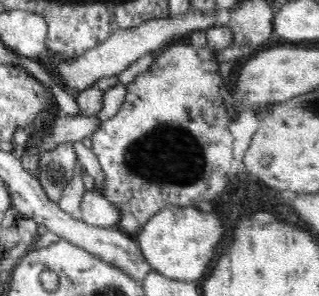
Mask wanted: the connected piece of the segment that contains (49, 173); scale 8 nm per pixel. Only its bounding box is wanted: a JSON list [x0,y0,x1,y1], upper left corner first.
[37,143,77,202]

